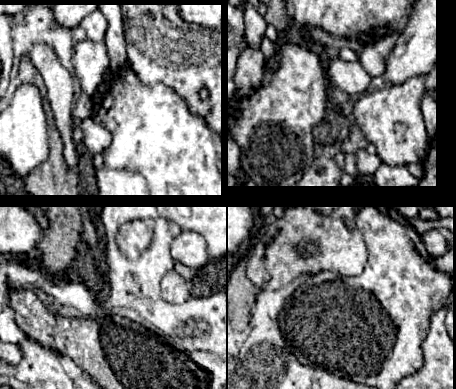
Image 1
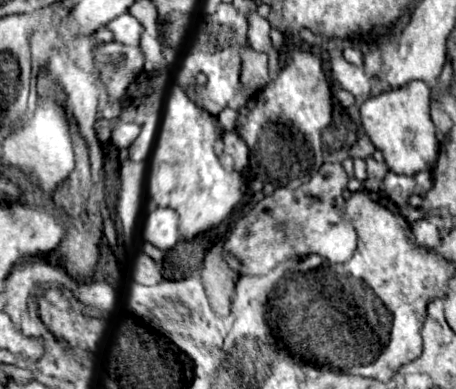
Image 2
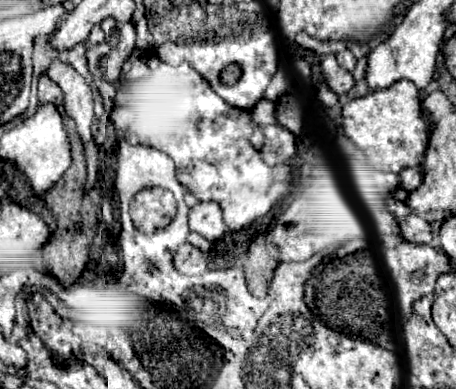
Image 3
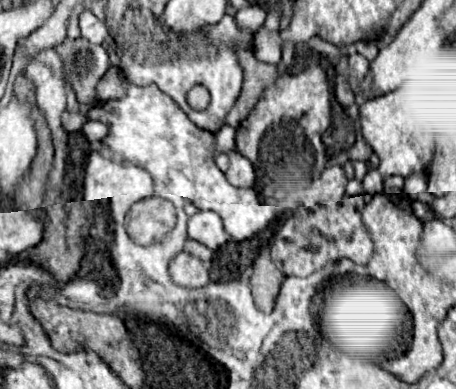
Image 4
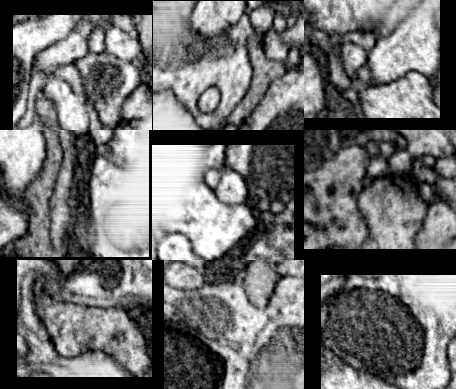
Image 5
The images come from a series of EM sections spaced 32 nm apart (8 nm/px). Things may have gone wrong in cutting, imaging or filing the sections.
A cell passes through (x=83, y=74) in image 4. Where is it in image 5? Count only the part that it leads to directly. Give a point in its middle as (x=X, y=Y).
(x=109, y=81)

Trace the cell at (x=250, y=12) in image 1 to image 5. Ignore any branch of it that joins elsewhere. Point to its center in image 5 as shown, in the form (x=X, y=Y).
(x=274, y=48)

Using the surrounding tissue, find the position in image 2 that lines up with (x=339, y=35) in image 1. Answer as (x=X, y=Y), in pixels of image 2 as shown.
(x=341, y=36)

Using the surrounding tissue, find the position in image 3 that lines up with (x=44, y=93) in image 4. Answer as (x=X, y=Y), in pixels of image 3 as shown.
(x=70, y=102)

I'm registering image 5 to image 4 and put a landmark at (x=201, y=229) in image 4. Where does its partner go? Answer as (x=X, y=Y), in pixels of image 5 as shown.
(x=170, y=253)

